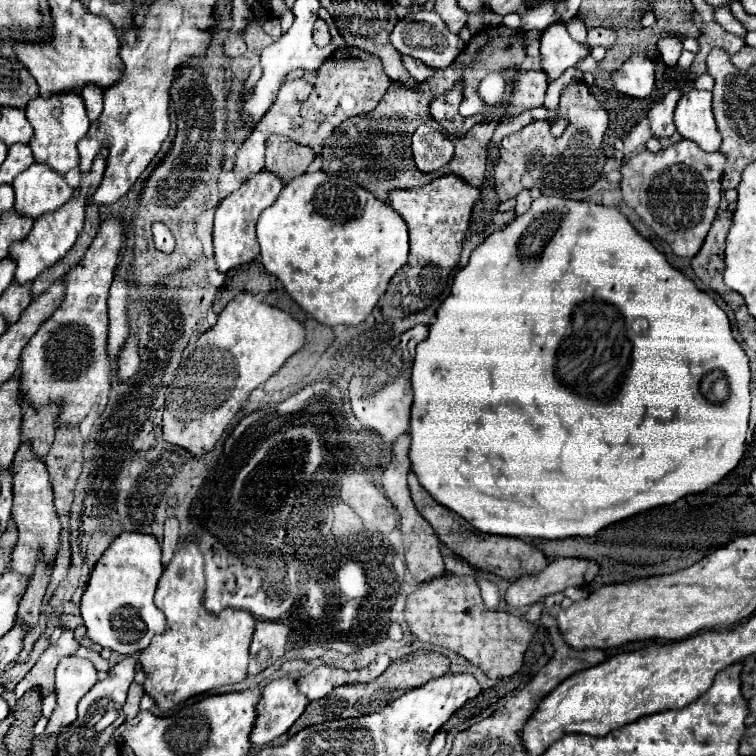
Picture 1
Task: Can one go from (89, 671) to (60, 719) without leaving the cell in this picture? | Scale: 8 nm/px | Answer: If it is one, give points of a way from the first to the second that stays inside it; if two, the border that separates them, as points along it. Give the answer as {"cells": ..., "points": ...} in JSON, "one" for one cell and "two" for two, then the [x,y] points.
{"cells":"one","points":[[65,693]]}

